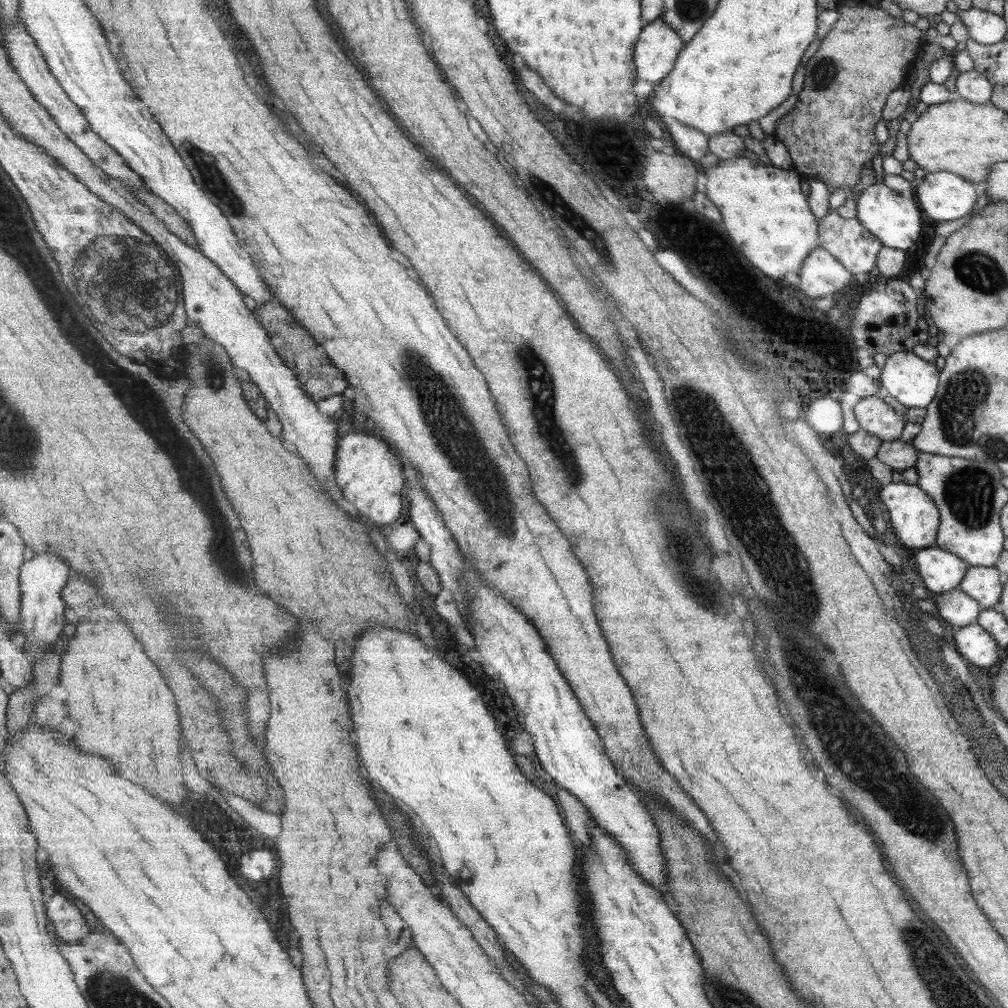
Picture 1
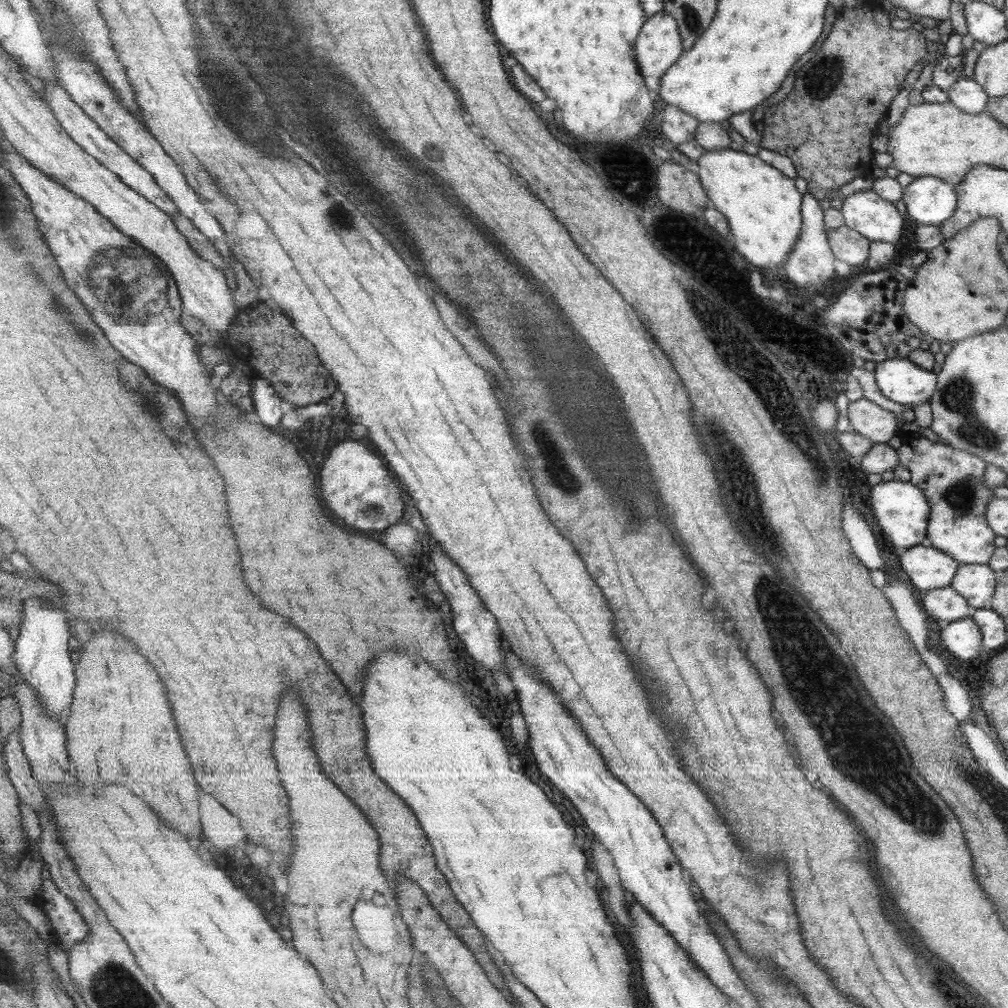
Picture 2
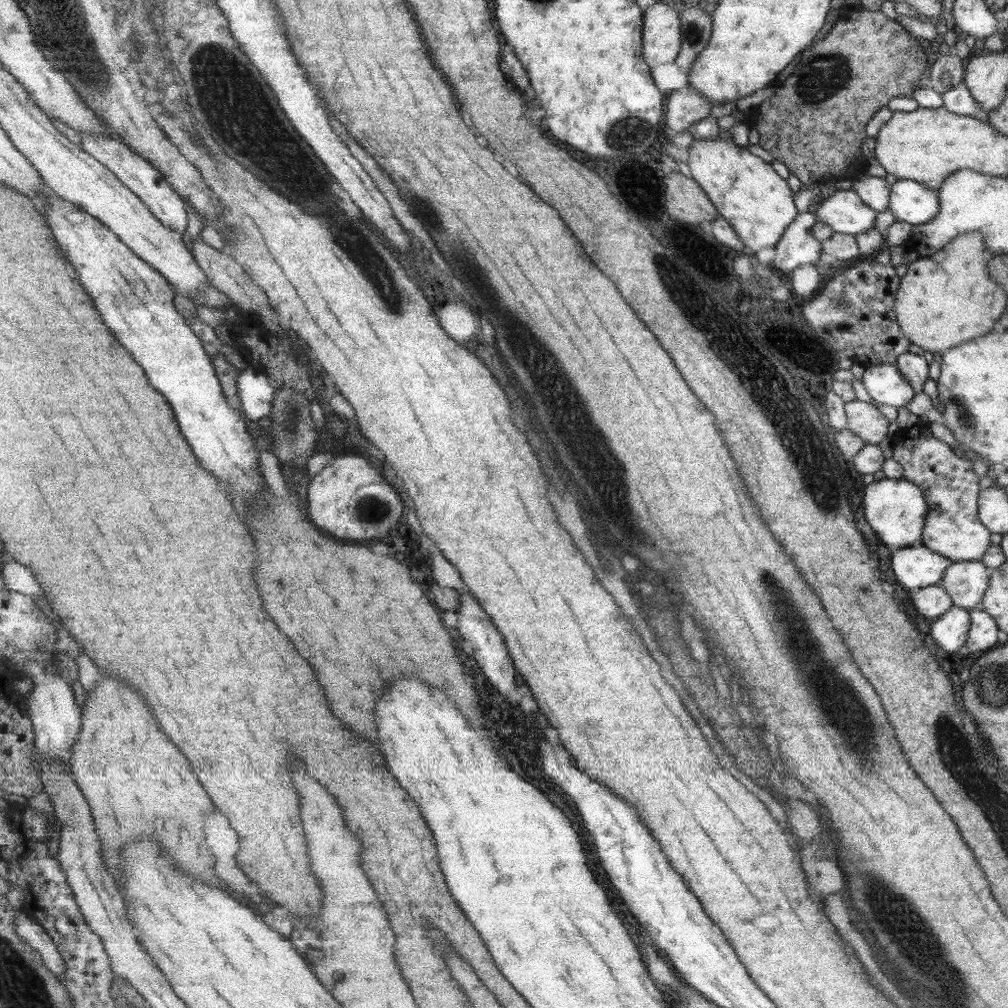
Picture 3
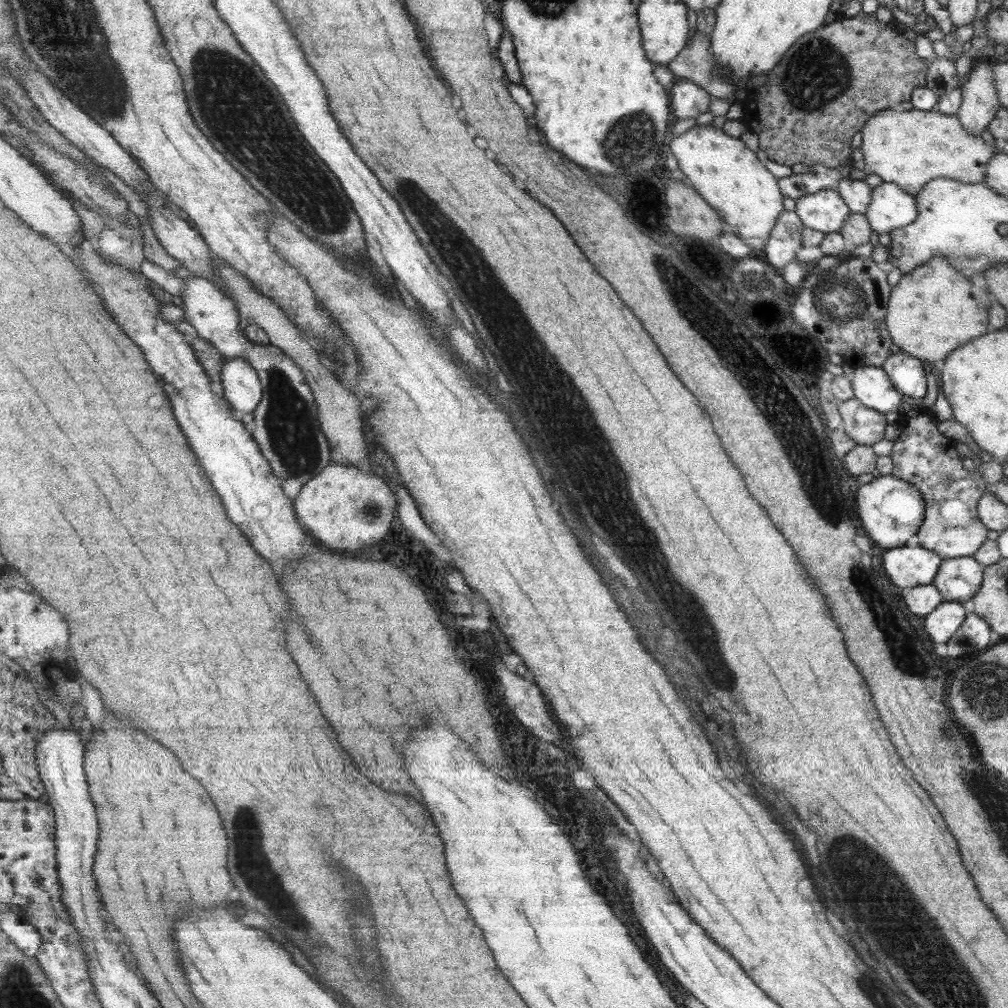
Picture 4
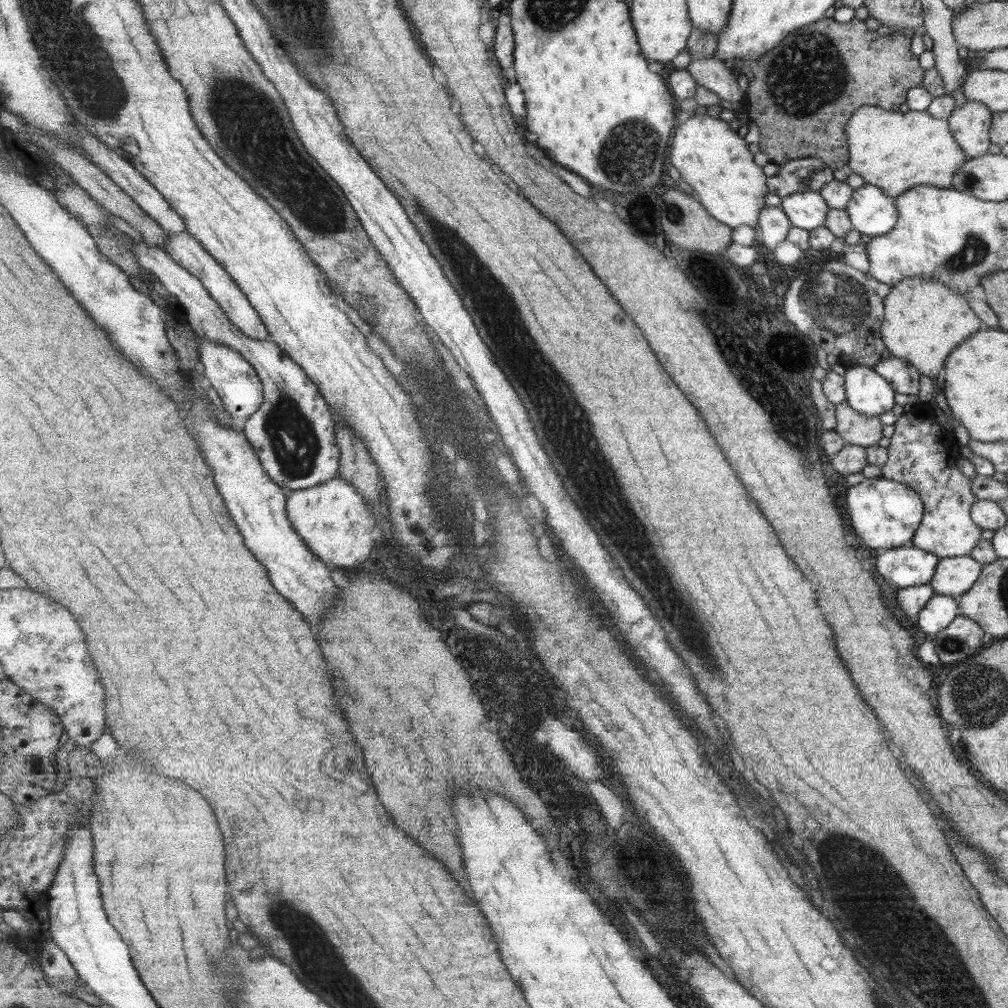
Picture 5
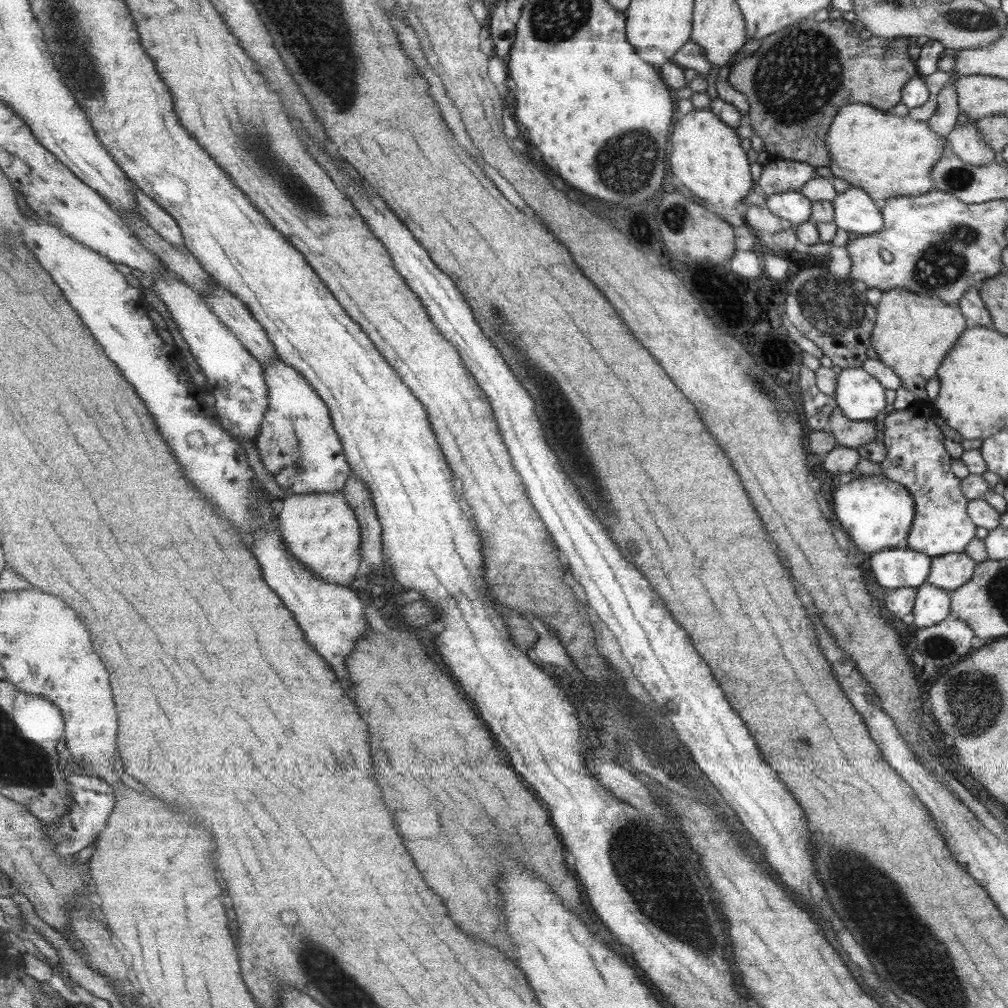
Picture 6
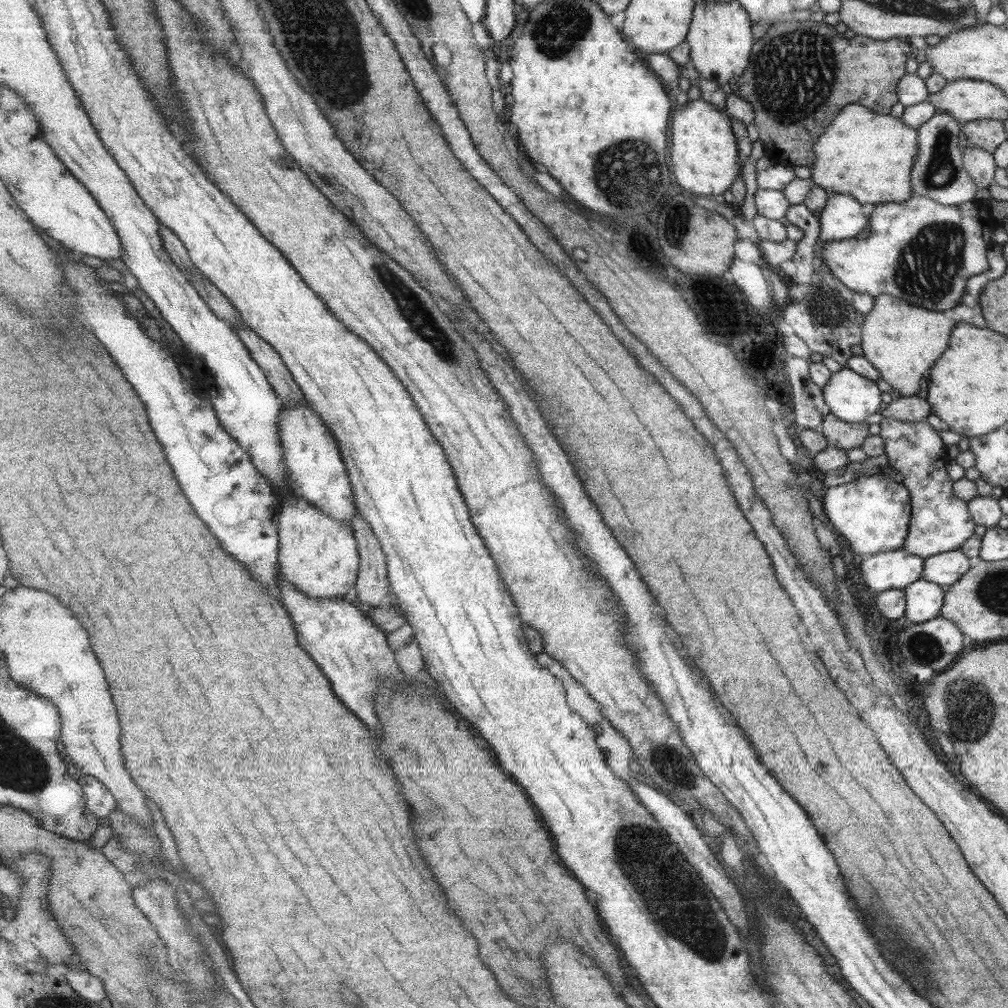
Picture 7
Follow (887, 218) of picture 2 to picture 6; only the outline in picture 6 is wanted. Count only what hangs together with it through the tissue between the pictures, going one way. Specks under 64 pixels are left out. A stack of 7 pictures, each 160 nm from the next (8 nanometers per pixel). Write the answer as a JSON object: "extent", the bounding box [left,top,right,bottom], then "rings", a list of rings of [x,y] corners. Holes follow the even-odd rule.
{"extent":[763,191,811,224],"rings":[[[799,191],[780,192],[764,198],[763,206],[771,214],[788,220],[791,224],[801,224],[811,215],[811,202]]]}

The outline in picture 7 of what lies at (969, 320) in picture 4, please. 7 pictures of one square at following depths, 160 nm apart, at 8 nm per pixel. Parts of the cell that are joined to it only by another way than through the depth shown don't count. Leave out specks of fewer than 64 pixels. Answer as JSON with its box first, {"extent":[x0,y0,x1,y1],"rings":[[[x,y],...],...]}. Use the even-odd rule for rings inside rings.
{"extent":[861,295,956,396],"rings":[[[879,295],[873,302],[861,329],[862,357],[899,396],[916,396],[923,372],[931,368],[931,364],[947,348],[949,332],[956,323],[946,318],[942,312],[915,308],[894,296]]]}

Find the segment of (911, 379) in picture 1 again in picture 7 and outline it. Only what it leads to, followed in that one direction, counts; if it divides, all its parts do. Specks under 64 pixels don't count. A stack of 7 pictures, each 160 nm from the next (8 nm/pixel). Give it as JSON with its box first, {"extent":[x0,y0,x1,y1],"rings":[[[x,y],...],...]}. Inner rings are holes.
{"extent":[822,366,879,423],"rings":[[[844,366],[831,373],[822,390],[822,399],[830,414],[841,422],[861,423],[867,416],[877,413],[879,390],[875,382],[851,372]]]}

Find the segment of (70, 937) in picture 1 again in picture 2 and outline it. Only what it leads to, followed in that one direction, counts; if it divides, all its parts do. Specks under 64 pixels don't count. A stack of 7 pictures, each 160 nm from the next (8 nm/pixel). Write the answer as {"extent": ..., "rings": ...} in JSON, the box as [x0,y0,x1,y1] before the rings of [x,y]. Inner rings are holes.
{"extent":[31,879,91,949],"rings":[[[51,879],[42,880],[40,898],[31,900],[37,904],[50,920],[63,949],[79,945],[91,932],[91,925],[69,894],[64,893]]]}

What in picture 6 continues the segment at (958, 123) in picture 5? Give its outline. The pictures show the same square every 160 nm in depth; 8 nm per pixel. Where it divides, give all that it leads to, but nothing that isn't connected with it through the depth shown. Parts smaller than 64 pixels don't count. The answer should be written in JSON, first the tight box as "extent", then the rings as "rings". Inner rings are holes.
{"extent":[946,119,995,167],"rings":[[[975,119],[965,120],[965,124],[953,127],[946,140],[953,152],[971,166],[983,167],[993,163],[995,154],[975,129]]]}

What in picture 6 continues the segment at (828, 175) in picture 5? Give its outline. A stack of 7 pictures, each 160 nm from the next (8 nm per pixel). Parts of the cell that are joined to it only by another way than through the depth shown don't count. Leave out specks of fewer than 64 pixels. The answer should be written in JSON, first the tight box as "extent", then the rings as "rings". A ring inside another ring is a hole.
{"extent":[757,159,817,197],"rings":[[[769,159],[762,164],[757,186],[765,197],[780,192],[798,191],[807,180],[817,176],[813,167],[796,161]]]}

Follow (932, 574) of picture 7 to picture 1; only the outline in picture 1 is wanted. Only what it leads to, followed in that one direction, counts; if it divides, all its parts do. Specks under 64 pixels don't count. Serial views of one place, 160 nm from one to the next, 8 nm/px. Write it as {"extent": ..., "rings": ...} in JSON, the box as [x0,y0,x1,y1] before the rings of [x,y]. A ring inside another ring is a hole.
{"extent":[959,566,1002,611],"rings":[[[994,566],[969,567],[959,590],[975,600],[979,611],[997,608],[1002,590],[998,570]]]}

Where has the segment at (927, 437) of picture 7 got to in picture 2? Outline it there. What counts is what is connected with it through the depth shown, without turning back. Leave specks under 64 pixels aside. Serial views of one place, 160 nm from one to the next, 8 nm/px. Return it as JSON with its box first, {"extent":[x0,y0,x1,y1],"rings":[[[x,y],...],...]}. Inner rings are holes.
{"extent":[896,438,996,564],"rings":[[[909,438],[909,442],[901,442],[901,446],[896,449],[898,464],[904,466],[910,472],[908,480],[918,489],[922,489],[927,498],[929,508],[927,524],[927,545],[941,552],[947,553],[953,557],[953,560],[960,564],[987,564],[995,550],[993,540],[996,533],[988,527],[987,518],[984,516],[987,512],[987,504],[993,496],[990,490],[983,484],[983,468],[986,462],[973,453],[959,450],[953,450],[950,446],[941,446],[941,443],[933,444],[925,438]]]}

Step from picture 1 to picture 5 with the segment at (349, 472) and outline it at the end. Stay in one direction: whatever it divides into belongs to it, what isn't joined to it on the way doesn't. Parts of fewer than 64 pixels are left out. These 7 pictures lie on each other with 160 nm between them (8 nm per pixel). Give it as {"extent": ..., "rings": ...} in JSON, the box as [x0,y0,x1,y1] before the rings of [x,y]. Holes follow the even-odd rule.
{"extent":[288,475,384,568],"rings":[[[340,475],[333,480],[313,488],[295,490],[288,496],[288,519],[296,531],[303,537],[308,547],[325,562],[333,562],[339,568],[357,568],[365,560],[369,560],[373,552],[371,534],[375,526],[381,526],[384,519],[375,517],[375,511],[368,500],[358,490]]]}

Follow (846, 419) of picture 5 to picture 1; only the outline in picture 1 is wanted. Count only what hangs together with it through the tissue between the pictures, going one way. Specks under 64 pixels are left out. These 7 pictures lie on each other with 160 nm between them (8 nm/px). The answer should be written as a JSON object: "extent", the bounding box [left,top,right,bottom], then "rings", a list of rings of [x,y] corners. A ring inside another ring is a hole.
{"extent":[853,394,905,441],"rings":[[[877,394],[859,399],[853,406],[853,412],[858,428],[880,441],[897,440],[905,424],[901,414],[891,410]]]}

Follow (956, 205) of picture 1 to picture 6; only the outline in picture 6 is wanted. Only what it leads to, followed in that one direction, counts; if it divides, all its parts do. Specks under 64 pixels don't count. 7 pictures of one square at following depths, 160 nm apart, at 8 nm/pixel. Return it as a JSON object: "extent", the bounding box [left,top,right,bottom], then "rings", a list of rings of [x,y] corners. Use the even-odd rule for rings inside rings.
{"extent":[831,186,883,236],"rings":[[[848,186],[844,192],[836,194],[831,203],[833,224],[849,235],[869,236],[882,230],[883,216],[868,193],[860,188]]]}

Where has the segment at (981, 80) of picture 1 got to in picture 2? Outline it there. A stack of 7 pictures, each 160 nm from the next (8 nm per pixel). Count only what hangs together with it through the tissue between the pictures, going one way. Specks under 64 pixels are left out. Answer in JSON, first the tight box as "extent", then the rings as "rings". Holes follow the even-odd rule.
{"extent":[947,77,988,115],"rings":[[[960,77],[949,85],[947,94],[948,102],[963,113],[977,115],[986,109],[988,97],[972,78]]]}

